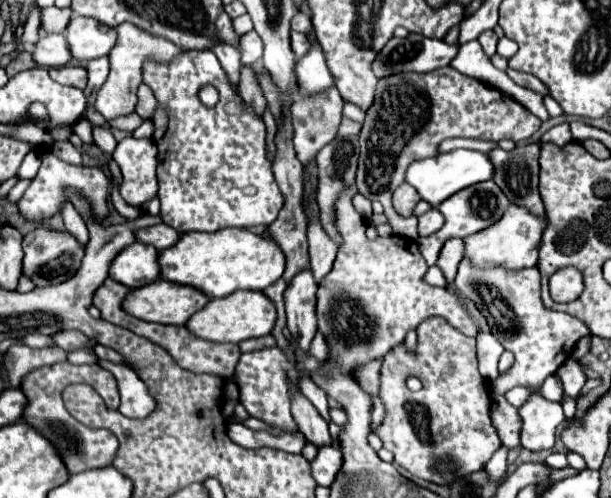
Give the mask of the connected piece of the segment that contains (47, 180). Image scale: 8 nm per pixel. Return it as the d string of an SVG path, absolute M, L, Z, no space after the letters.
M45 152L43 154L43 162L41 162L41 168L39 168L39 174L33 178L31 186L27 188L27 192L19 200L21 214L25 218L29 218L29 220L45 220L45 218L53 216L61 208L63 200L67 200L67 196L61 190L65 186L77 188L87 200L91 200L93 202L93 208L95 208L95 214L97 214L99 220L103 216L107 216L107 178L105 178L105 174L99 168L65 164L63 160L55 158L51 152Z

